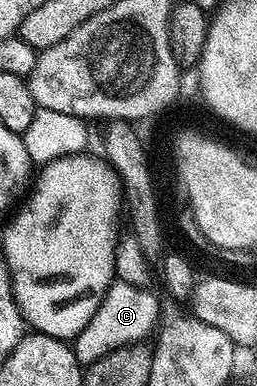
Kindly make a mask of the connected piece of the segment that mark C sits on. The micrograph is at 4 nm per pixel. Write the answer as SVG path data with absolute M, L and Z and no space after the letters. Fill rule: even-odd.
M117 281L109 288L104 300L96 310L95 316L88 322L73 341L76 359L82 366L89 366L99 357L106 356L117 348L128 347L133 343L142 342L156 328L159 318L159 301L151 293L152 290L127 285Z

